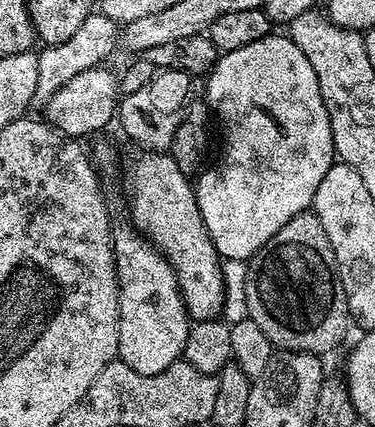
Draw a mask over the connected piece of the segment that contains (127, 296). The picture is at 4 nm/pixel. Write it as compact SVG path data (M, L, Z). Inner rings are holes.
M116 221L112 225L111 243L115 246L115 275L119 281L118 361L129 364L129 368L133 368L133 372L141 372L141 376L157 376L157 372L165 372L169 364L182 359L192 319L187 313L187 305L183 303L183 293L179 290L177 276L169 260L130 221Z

